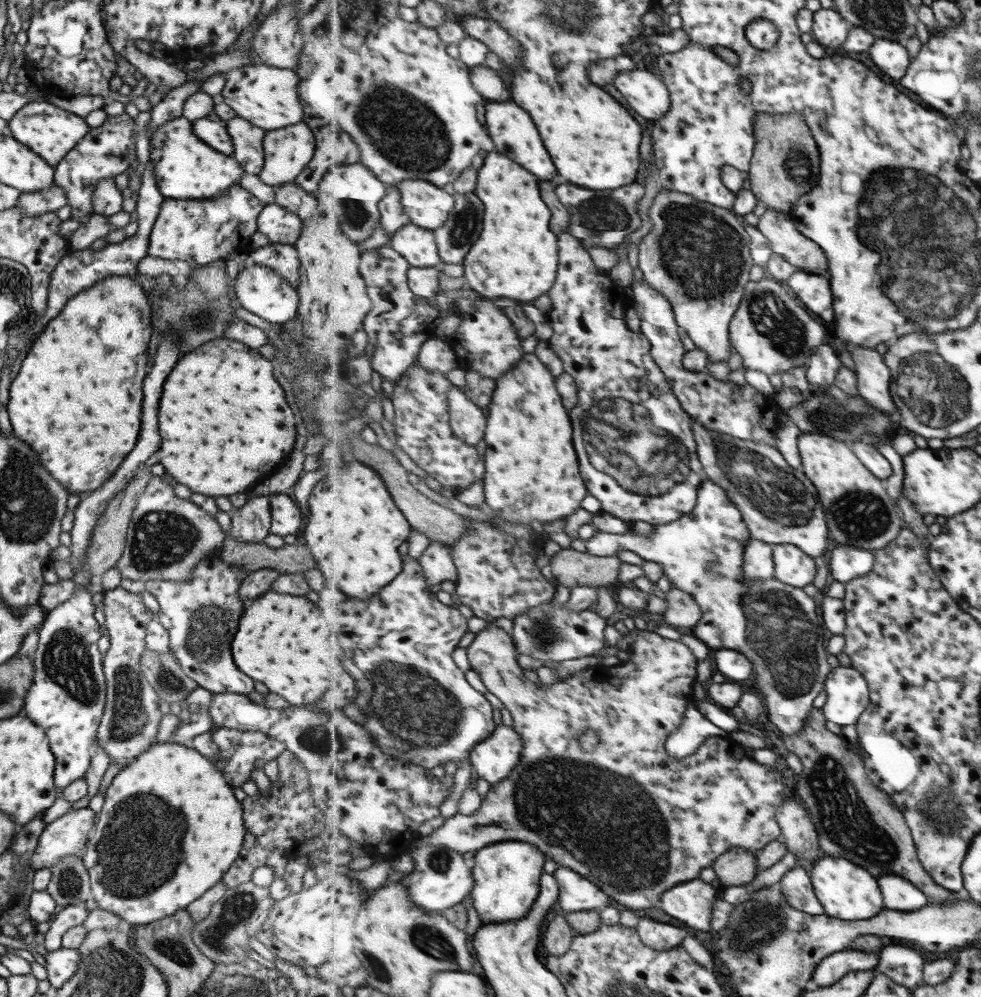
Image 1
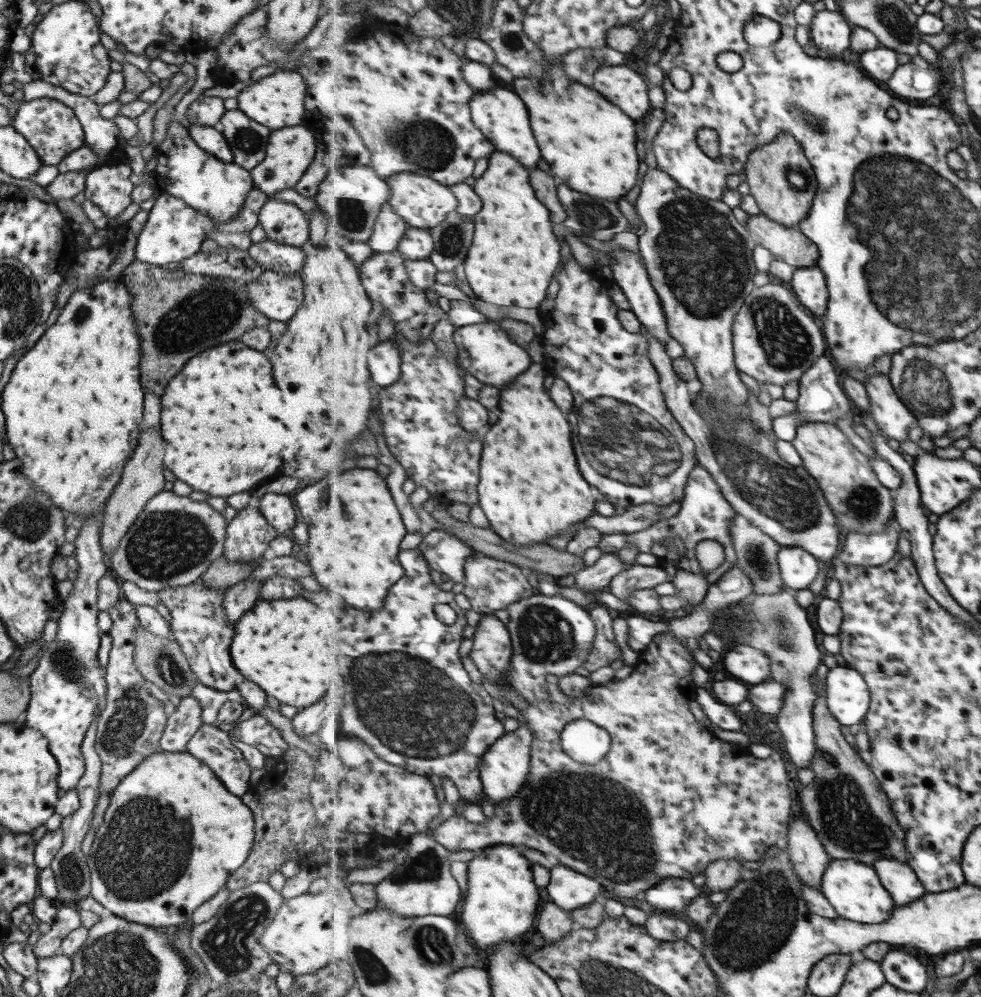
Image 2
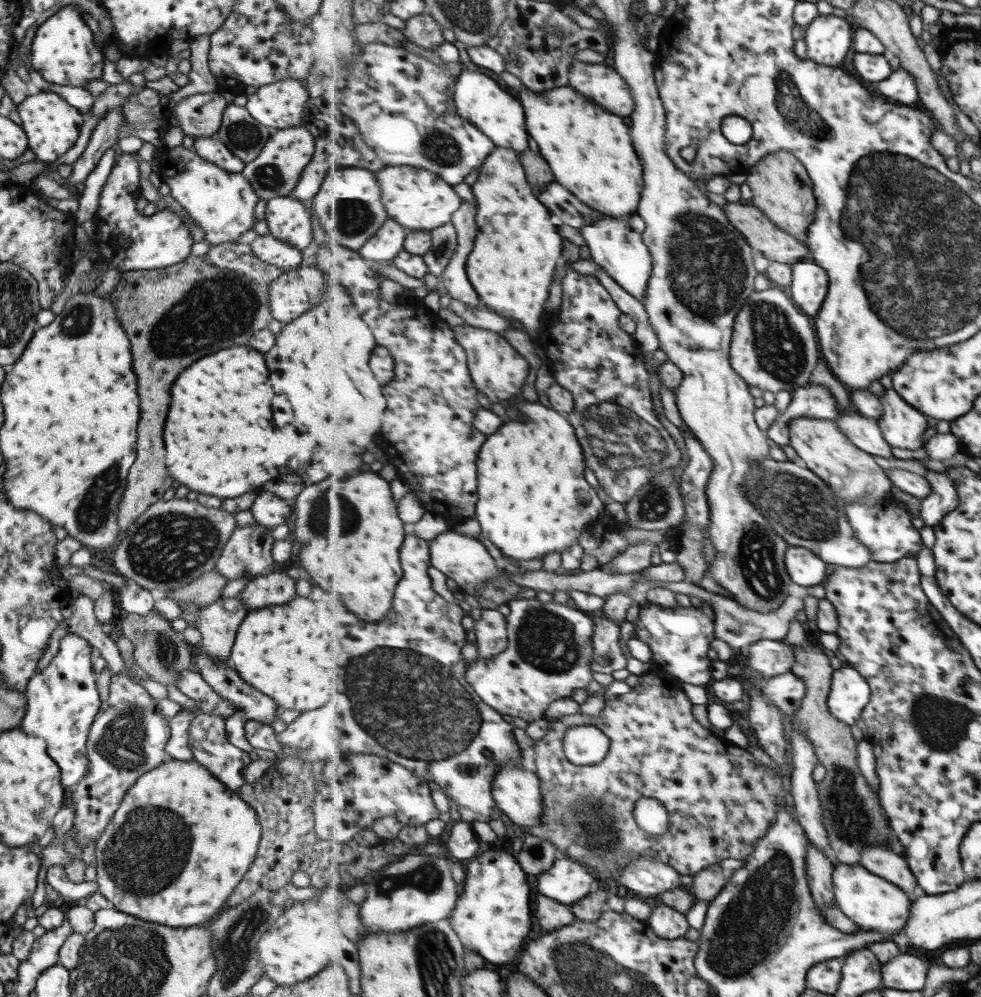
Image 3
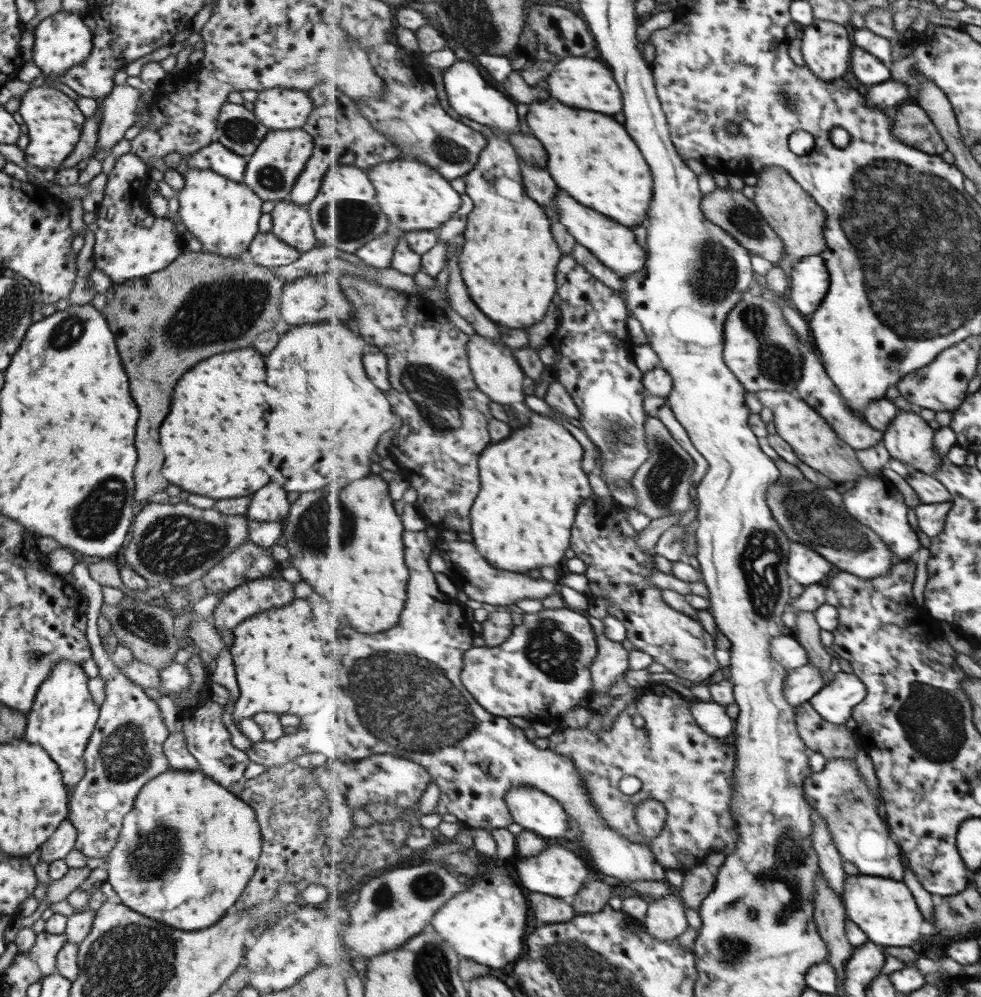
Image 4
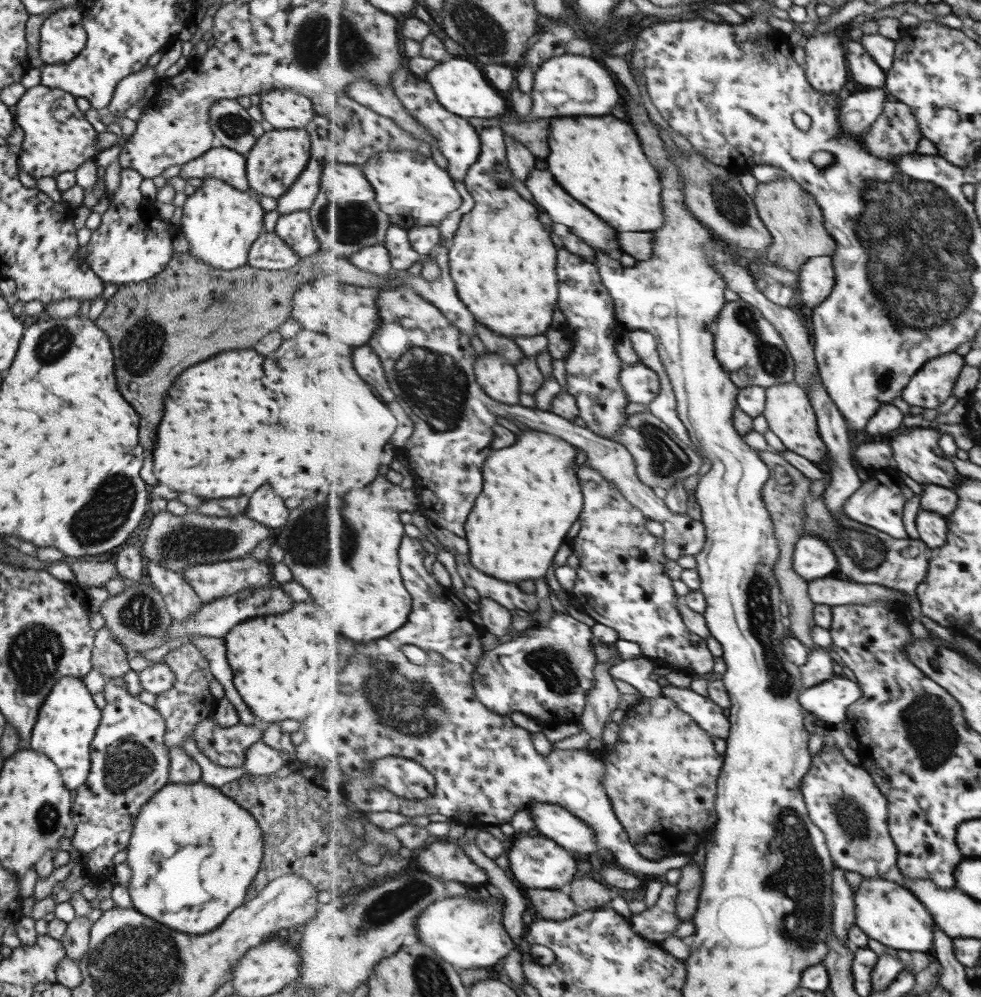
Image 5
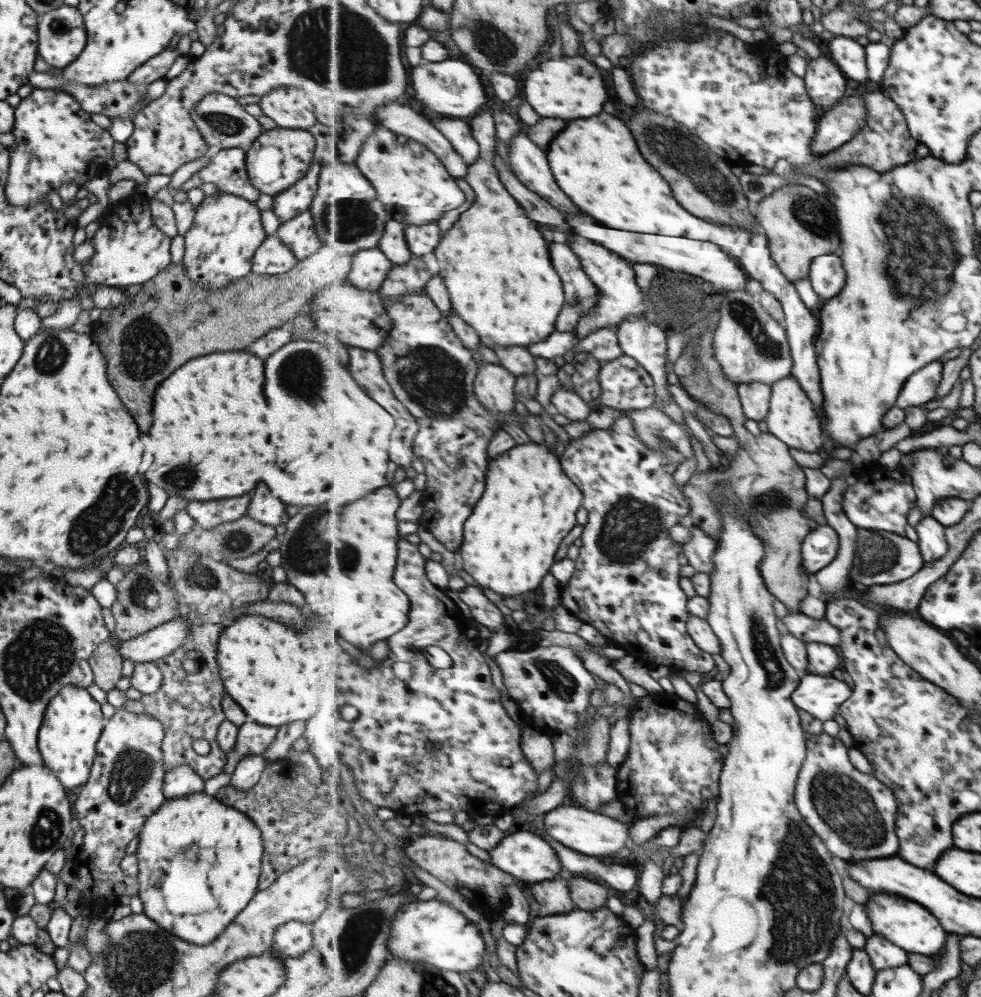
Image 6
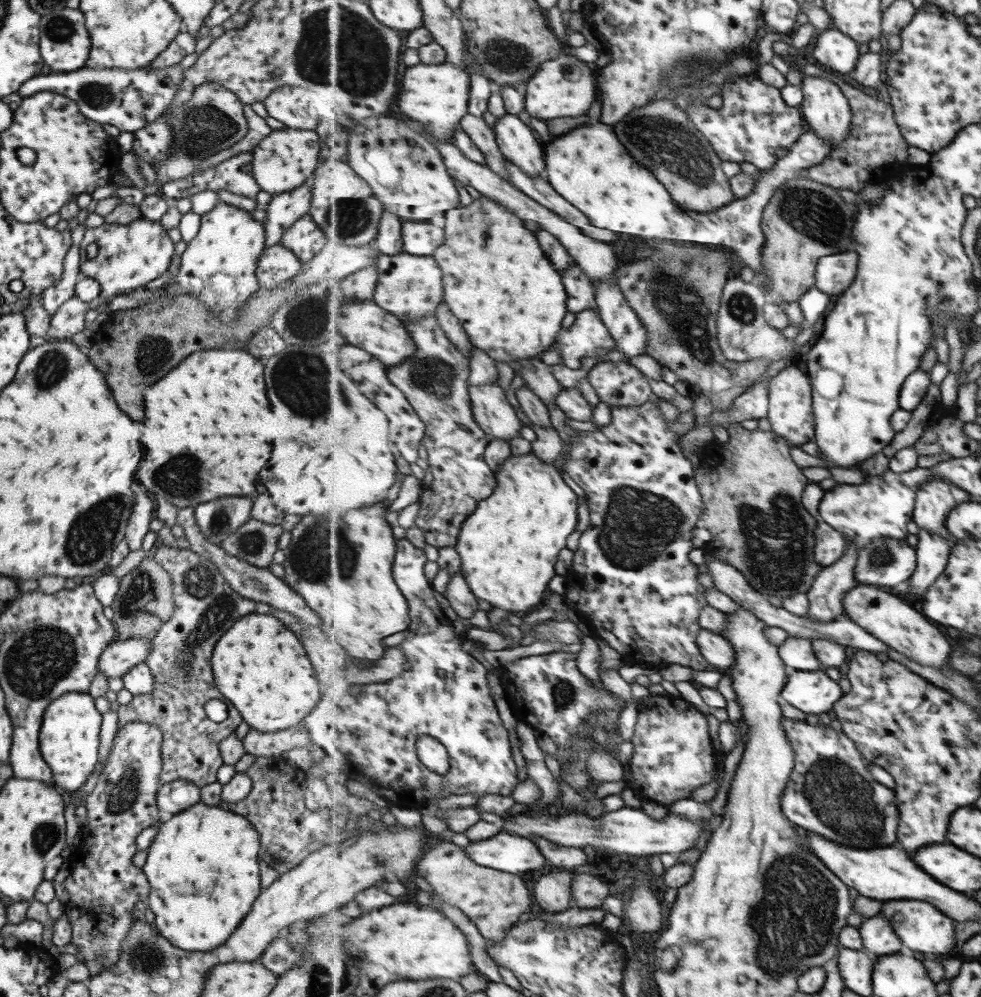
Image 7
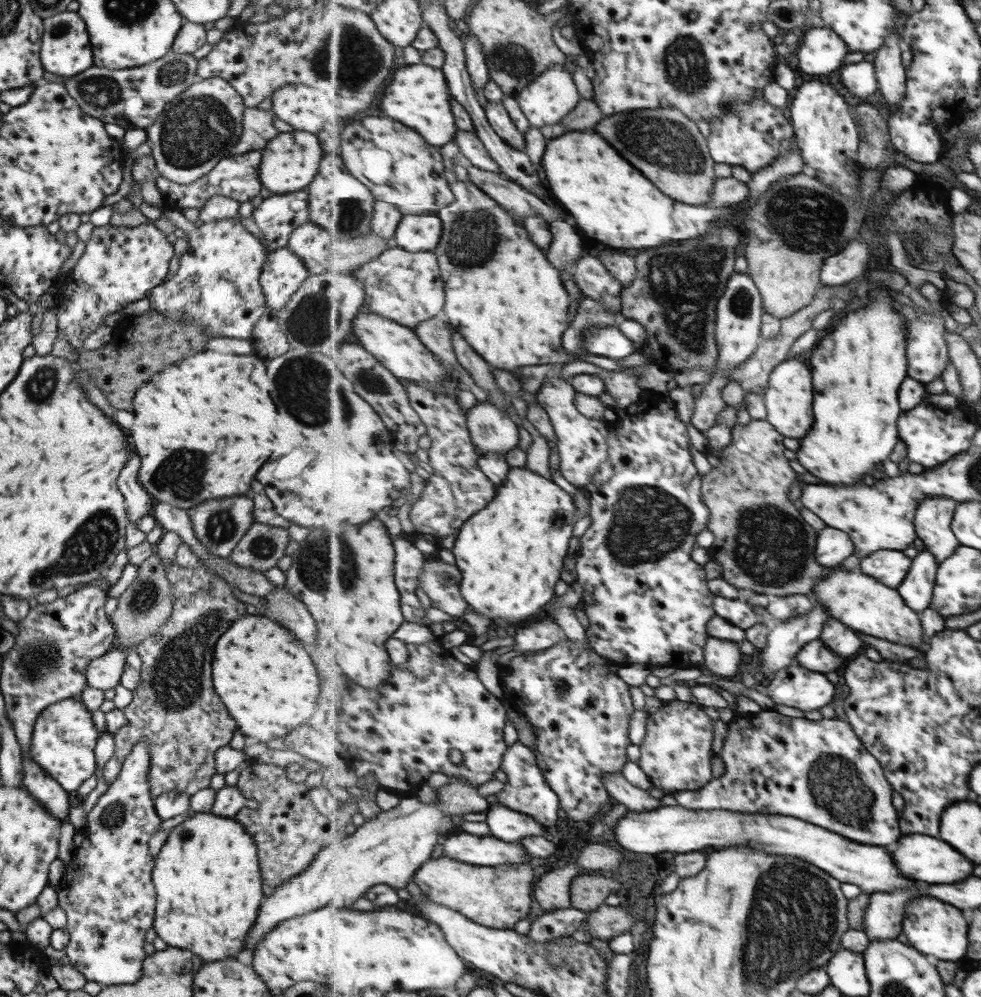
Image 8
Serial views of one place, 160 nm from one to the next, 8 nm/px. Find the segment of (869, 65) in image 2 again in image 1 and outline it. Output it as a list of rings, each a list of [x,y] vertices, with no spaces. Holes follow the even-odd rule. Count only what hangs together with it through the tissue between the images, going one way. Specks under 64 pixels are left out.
[[[878,38],[867,52],[874,64],[892,79],[903,78],[912,64],[905,45],[886,38]]]

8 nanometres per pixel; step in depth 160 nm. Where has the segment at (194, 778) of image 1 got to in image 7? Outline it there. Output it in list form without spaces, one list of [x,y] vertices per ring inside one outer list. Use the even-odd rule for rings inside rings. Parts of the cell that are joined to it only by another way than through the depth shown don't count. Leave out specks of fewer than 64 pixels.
[[[199,802],[160,822],[151,844],[146,848],[146,859],[140,868],[149,885],[145,905],[154,914],[157,932],[167,938],[169,944],[187,952],[207,952],[213,946],[223,944],[249,912],[251,902],[262,889],[258,869],[259,847],[258,832],[252,824],[222,806]]]

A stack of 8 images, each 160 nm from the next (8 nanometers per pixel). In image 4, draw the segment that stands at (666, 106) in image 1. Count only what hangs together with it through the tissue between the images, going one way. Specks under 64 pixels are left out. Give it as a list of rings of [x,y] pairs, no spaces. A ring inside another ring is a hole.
[[[568,56],[555,66],[555,72],[549,78],[549,86],[551,94],[563,100],[567,106],[597,110],[603,114],[619,114],[624,108],[624,94],[615,79],[611,68],[607,68],[607,64],[603,64],[603,61],[584,56]]]

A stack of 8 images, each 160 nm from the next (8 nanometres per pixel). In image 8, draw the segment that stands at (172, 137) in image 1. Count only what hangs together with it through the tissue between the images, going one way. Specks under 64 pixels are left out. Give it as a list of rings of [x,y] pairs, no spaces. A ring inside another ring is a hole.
[[[165,207],[159,218],[162,217],[173,222],[177,229],[181,229],[188,241],[186,251],[180,254],[175,274],[164,284],[149,290],[147,298],[150,300],[151,311],[165,313],[170,320],[177,321],[182,320],[185,314],[194,325],[201,325],[212,337],[250,340],[257,319],[265,314],[272,314],[271,309],[265,304],[259,285],[259,275],[267,253],[260,238],[253,234],[249,224],[238,218],[207,222],[196,228],[177,210]]]

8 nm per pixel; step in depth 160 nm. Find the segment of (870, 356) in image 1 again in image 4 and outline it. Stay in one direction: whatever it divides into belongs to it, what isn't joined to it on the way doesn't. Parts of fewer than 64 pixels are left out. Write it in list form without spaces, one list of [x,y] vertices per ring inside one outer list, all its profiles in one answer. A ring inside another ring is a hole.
[[[901,409],[884,433],[884,446],[892,458],[904,463],[910,471],[923,471],[934,476],[939,466],[949,462],[947,457],[936,452],[935,437],[936,430],[929,426],[929,421],[923,420],[915,412]]]

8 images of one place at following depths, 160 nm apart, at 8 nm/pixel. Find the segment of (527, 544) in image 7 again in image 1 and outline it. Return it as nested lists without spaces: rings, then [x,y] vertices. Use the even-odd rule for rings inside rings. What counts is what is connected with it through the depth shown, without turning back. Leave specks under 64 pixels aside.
[[[527,353],[521,362],[517,362],[517,366],[513,366],[513,370],[509,370],[505,378],[496,380],[485,436],[485,442],[493,450],[487,452],[486,473],[482,480],[483,492],[490,507],[497,511],[501,518],[512,523],[527,525],[565,520],[583,506],[585,498],[590,494],[585,480],[581,478],[579,456],[573,446],[571,416],[565,410],[563,400],[557,392],[556,379],[534,353]]]

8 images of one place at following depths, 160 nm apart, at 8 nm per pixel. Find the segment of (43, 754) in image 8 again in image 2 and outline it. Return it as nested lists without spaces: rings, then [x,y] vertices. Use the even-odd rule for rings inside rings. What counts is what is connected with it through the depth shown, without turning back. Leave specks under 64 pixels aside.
[[[87,515],[77,523],[78,533],[72,542],[72,556],[77,562],[76,578],[72,582],[70,595],[63,600],[63,611],[56,620],[55,638],[49,642],[37,667],[27,677],[31,698],[25,710],[25,726],[47,738],[49,754],[53,754],[59,764],[56,785],[61,792],[73,789],[84,773],[80,744],[93,718],[104,707],[106,690],[96,656],[100,642],[96,592],[97,581],[105,574],[105,563],[102,560],[104,553],[100,551],[96,518]]]

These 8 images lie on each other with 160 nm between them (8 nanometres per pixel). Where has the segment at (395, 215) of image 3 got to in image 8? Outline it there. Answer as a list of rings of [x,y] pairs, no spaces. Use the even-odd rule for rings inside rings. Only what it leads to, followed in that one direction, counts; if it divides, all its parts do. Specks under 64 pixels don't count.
[[[367,114],[346,122],[342,156],[348,169],[372,191],[377,201],[394,204],[404,216],[436,214],[455,202],[456,194],[450,187],[440,148],[397,119]]]

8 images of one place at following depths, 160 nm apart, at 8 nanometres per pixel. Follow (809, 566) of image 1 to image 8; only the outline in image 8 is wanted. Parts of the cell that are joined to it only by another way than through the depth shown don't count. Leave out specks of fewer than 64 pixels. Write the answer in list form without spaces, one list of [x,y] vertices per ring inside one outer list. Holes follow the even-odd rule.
[[[831,526],[820,530],[816,546],[817,560],[827,568],[839,567],[843,560],[855,555],[855,543],[843,530]]]

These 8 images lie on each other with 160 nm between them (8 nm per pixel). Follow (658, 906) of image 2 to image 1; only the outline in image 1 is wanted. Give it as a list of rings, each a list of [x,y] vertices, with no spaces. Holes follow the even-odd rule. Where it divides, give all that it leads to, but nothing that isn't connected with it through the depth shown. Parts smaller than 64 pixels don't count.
[[[695,879],[664,892],[659,907],[690,928],[712,933],[711,917],[718,898],[721,887]]]

